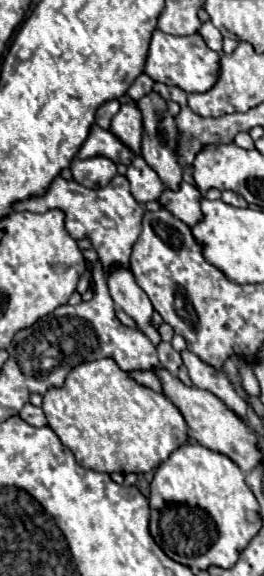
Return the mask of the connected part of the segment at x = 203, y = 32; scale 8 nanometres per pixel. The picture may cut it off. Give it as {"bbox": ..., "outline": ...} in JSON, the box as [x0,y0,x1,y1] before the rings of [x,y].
{"bbox":[198,20,222,52],"outline":[[[210,20],[202,24],[202,28],[198,30],[198,34],[204,38],[204,42],[208,44],[208,48],[212,48],[214,52],[222,52],[222,34],[220,34],[220,30]]]}

